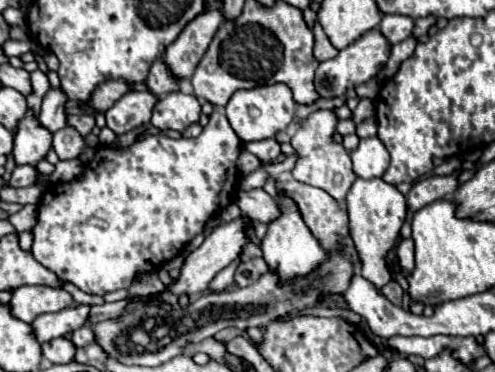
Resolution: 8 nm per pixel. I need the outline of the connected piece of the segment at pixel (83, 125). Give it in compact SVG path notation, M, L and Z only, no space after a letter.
M69 115L69 117L67 117L67 125L75 127L75 129L79 131L79 135L85 139L85 137L91 133L91 129L95 127L95 119L91 119L89 115L79 115L79 117Z

